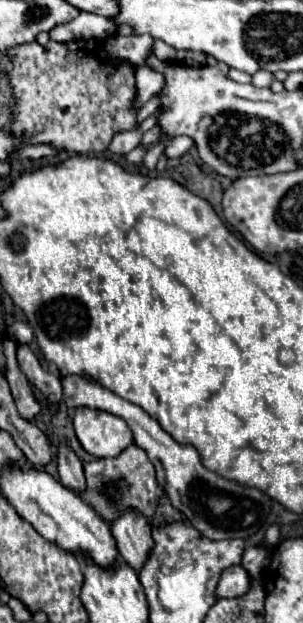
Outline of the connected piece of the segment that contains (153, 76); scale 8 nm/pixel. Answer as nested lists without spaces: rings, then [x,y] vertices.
[[[138,68],[136,70],[136,108],[144,106],[154,94],[164,88],[164,76],[156,74],[152,68]]]

